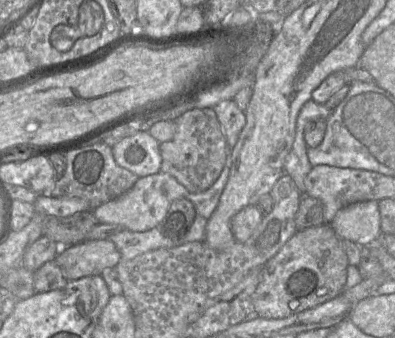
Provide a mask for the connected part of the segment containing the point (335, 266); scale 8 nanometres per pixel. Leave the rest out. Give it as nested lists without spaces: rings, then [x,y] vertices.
[[[330,224],[297,231],[263,266],[252,295],[252,308],[261,318],[286,318],[341,294],[347,279],[348,257]]]

